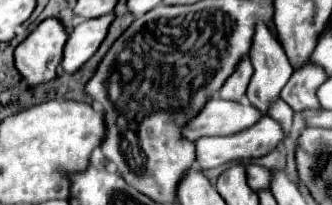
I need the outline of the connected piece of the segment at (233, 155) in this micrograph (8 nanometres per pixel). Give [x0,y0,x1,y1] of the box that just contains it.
[194,117,284,169]

